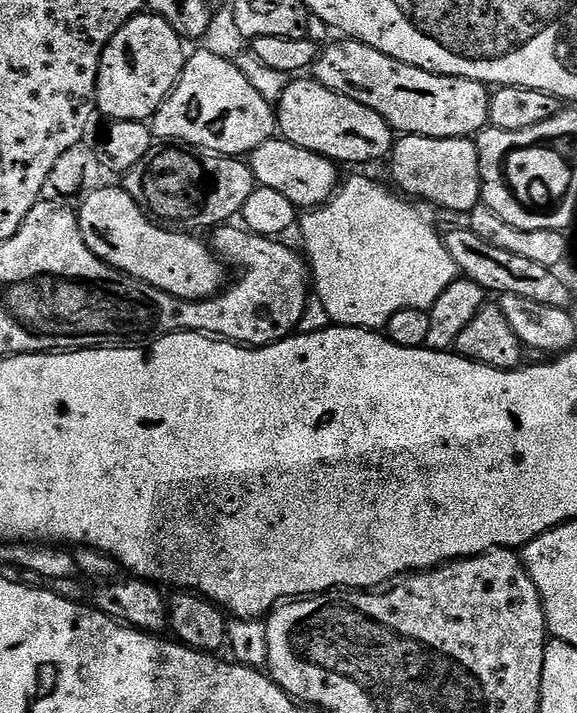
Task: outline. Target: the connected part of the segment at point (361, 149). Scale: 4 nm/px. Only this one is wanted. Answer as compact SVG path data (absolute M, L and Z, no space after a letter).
M296 78L289 82L274 111L283 139L327 156L333 162L349 160L352 164L368 164L391 153L394 129L382 117L334 90L326 90L315 78Z

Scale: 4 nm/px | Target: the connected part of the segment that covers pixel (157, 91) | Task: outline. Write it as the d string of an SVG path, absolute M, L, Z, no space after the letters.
M141 14L135 16L130 22L110 38L106 50L100 59L100 69L96 79L96 108L104 116L109 116L109 121L117 120L139 120L141 122L151 121L156 111L161 108L164 101L168 99L180 80L186 59L185 41L176 33L174 26L166 22L161 16L155 14Z

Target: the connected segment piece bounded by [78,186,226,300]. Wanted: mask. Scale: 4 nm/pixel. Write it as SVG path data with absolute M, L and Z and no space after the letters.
M101 186L89 196L83 197L78 204L82 238L99 260L106 262L111 268L125 272L127 276L133 276L142 284L162 290L173 300L208 300L225 287L225 261L205 241L204 245L199 235L178 232L157 224L141 210L138 202L134 202L134 198L130 198L130 194L123 187L108 187Z

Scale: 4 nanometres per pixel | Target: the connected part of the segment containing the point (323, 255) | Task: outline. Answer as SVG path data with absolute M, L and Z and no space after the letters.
M347 175L327 204L305 211L299 221L298 231L304 239L303 251L310 269L310 280L314 285L314 296L320 299L333 325L341 328L387 329L390 318L394 318L398 310L431 308L434 302L438 302L442 290L446 290L446 286L458 278L456 263L454 258L450 258L441 233L436 233L407 204L407 199L392 192L375 184L368 176Z

